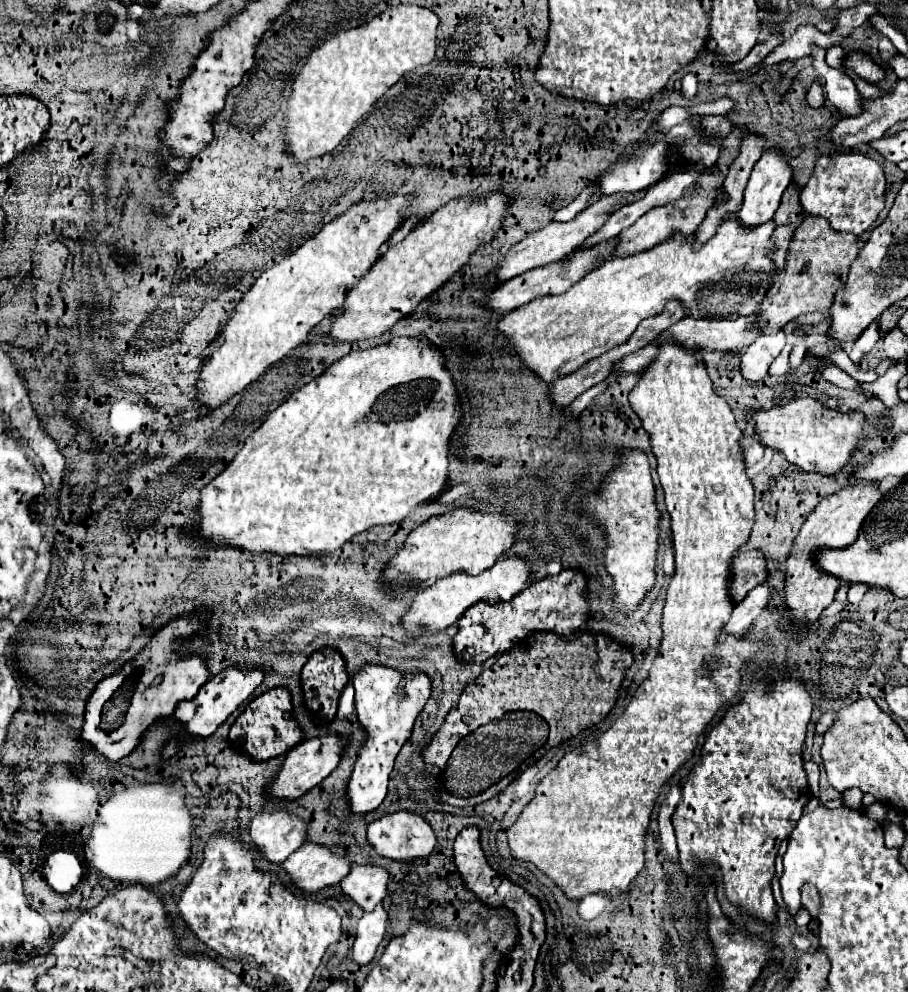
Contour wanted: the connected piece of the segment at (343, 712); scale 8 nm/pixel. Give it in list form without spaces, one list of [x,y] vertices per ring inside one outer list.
[[[348,685],[348,687],[344,687],[344,693],[342,693],[342,699],[338,705],[338,717],[348,719],[348,715],[352,711],[354,711],[354,691],[352,691],[352,685]]]

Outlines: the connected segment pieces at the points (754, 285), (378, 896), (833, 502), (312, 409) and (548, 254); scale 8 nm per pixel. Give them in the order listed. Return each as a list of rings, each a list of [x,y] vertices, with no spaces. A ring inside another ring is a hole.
[[[728,215],[718,225],[716,235],[708,239],[698,251],[694,251],[696,231],[690,235],[674,231],[666,241],[648,251],[608,259],[608,263],[588,273],[584,279],[580,279],[580,283],[572,285],[562,295],[536,297],[534,301],[506,313],[498,321],[498,329],[508,335],[510,343],[514,345],[510,351],[516,353],[526,367],[536,371],[544,381],[554,381],[556,377],[576,371],[588,359],[594,359],[624,343],[636,331],[642,319],[664,311],[666,303],[672,299],[680,301],[686,307],[686,315],[692,319],[736,319],[740,315],[748,315],[748,301],[764,299],[776,279],[776,267],[770,259],[770,253],[776,251],[776,245],[772,243],[774,229],[774,221],[746,227],[736,215]]]
[[[354,865],[352,871],[350,871],[350,875],[340,881],[340,887],[342,887],[342,891],[344,891],[350,899],[354,899],[364,911],[372,911],[372,909],[384,899],[384,895],[388,893],[388,891],[386,891],[388,879],[390,879],[390,873],[388,873],[384,867],[378,867],[378,865]]]
[[[856,485],[846,487],[826,499],[820,501],[820,505],[810,513],[806,523],[802,525],[792,555],[786,561],[786,597],[784,603],[790,607],[792,617],[796,623],[802,623],[802,619],[812,621],[814,617],[820,617],[820,613],[834,601],[834,595],[840,587],[840,579],[820,571],[816,565],[816,553],[822,549],[842,549],[850,547],[860,531],[862,521],[872,511],[872,507],[878,503],[882,493],[872,485]]]
[[[420,333],[420,335],[416,335],[416,337],[394,337],[390,343],[382,343],[382,345],[370,347],[370,349],[350,351],[346,357],[338,359],[336,363],[332,363],[320,377],[316,377],[314,381],[306,383],[302,389],[298,389],[296,393],[292,393],[278,409],[274,409],[274,411],[268,415],[268,419],[266,419],[254,433],[250,433],[250,437],[246,439],[242,451],[232,459],[232,463],[228,463],[228,467],[226,467],[226,469],[224,469],[224,471],[208,485],[208,487],[204,487],[202,497],[200,497],[200,515],[202,515],[202,521],[200,521],[200,533],[202,533],[206,539],[212,539],[212,541],[208,541],[210,545],[218,545],[218,543],[222,543],[222,545],[236,545],[236,547],[240,547],[240,549],[244,549],[244,551],[260,551],[260,553],[262,553],[262,551],[272,551],[272,553],[278,553],[278,555],[294,555],[294,553],[296,553],[296,555],[328,555],[328,553],[340,549],[352,535],[362,533],[362,531],[366,531],[366,529],[372,527],[372,525],[386,525],[386,523],[402,521],[402,519],[404,519],[418,503],[436,499],[436,497],[442,493],[442,489],[444,489],[446,483],[448,483],[448,453],[450,453],[450,439],[452,439],[452,435],[454,435],[456,427],[460,425],[460,419],[462,419],[462,411],[460,411],[458,391],[456,391],[452,373],[450,373],[448,367],[446,367],[444,351],[442,351],[440,347],[436,347],[424,333]],[[382,413],[388,413],[388,423],[382,419]]]
[[[642,189],[642,191],[638,191],[636,195],[634,195],[634,193],[604,195],[598,203],[590,205],[588,209],[584,209],[584,211],[582,211],[580,215],[576,215],[572,221],[566,221],[566,223],[550,223],[550,225],[546,225],[544,229],[540,229],[540,231],[528,235],[526,239],[522,239],[518,245],[514,245],[514,247],[506,253],[506,257],[504,257],[504,261],[502,261],[500,269],[498,269],[498,279],[500,279],[500,281],[508,281],[508,279],[512,279],[512,277],[516,277],[516,275],[522,275],[522,273],[534,269],[534,267],[542,267],[542,265],[548,265],[548,263],[554,263],[554,261],[564,259],[564,257],[570,255],[576,247],[580,247],[588,237],[592,237],[592,235],[610,219],[610,215],[616,211],[620,199],[624,199],[626,203],[634,203],[634,201],[642,199],[646,193],[648,193],[648,189]]]

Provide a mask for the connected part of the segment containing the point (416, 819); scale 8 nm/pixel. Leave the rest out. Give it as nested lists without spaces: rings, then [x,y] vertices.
[[[408,811],[388,813],[370,823],[368,839],[372,839],[378,855],[396,861],[428,857],[436,847],[432,827],[420,815]]]

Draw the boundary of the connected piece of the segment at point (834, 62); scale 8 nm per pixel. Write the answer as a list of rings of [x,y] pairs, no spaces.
[[[830,45],[826,49],[826,61],[828,61],[828,65],[842,69],[842,65],[840,65],[842,63],[842,55],[844,55],[844,49],[840,45]]]

